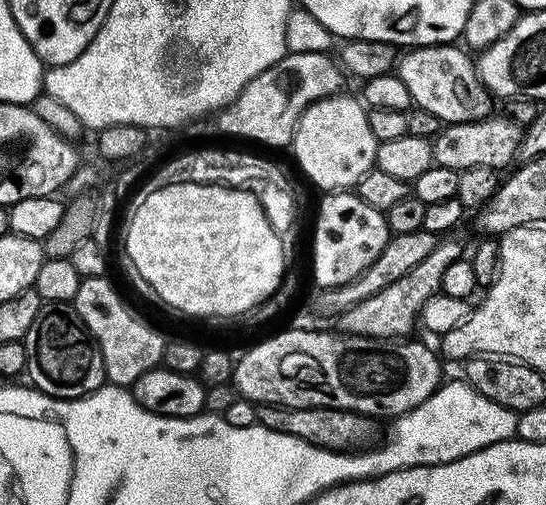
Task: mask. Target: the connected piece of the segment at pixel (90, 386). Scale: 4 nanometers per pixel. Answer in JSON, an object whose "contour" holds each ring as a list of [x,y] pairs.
{"contour":[[[43,303],[40,314],[32,321],[26,339],[26,370],[29,383],[47,396],[58,400],[77,400],[107,383],[106,371],[98,343],[86,329],[73,303]]]}

